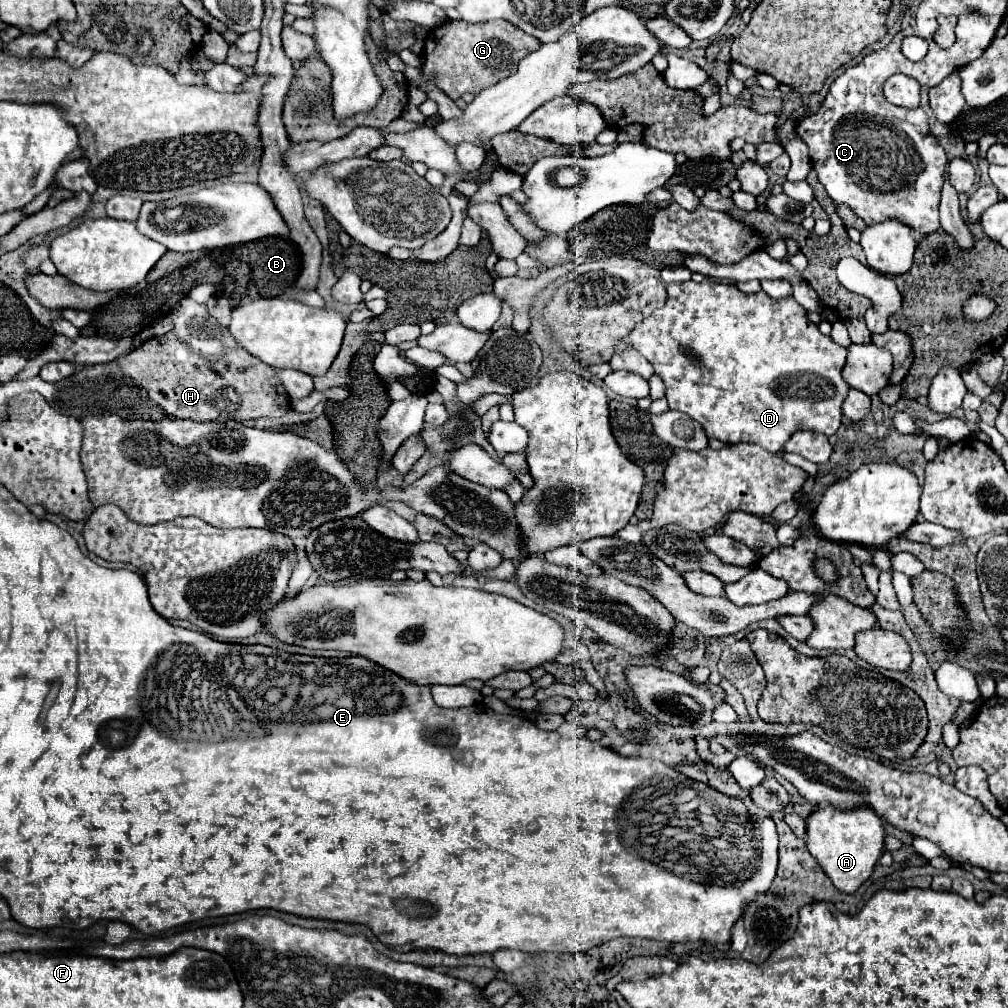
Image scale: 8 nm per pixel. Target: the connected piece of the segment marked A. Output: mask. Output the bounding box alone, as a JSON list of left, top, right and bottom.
[807,805,885,893]

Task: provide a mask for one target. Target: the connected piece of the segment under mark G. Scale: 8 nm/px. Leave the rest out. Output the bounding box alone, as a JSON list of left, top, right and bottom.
[421,21,541,99]

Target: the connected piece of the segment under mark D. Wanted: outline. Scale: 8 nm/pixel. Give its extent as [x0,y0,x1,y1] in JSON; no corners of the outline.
[617,277,849,453]

